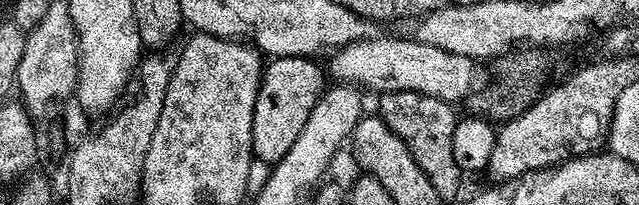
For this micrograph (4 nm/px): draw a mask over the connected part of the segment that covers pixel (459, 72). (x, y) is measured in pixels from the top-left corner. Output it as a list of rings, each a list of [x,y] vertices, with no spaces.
[[[374,34],[368,39],[360,39],[339,48],[327,66],[330,76],[337,83],[370,87],[376,93],[387,91],[414,91],[427,93],[427,97],[439,97],[443,101],[457,105],[468,100],[474,91],[486,86],[485,71],[478,60],[463,57],[459,53],[447,53],[435,45],[421,43],[412,37],[396,39],[393,35]]]

